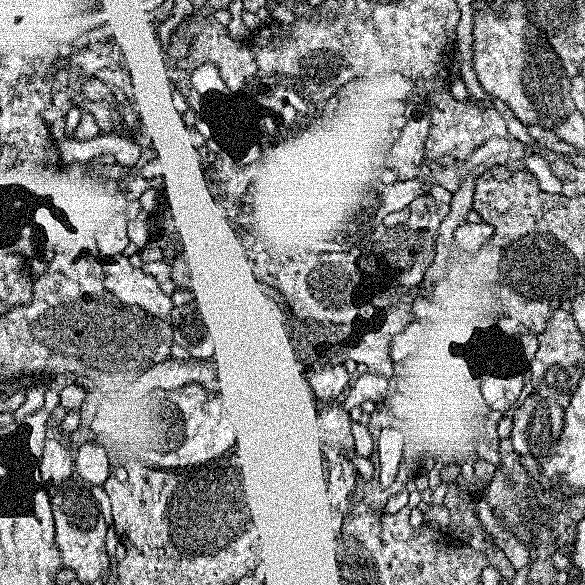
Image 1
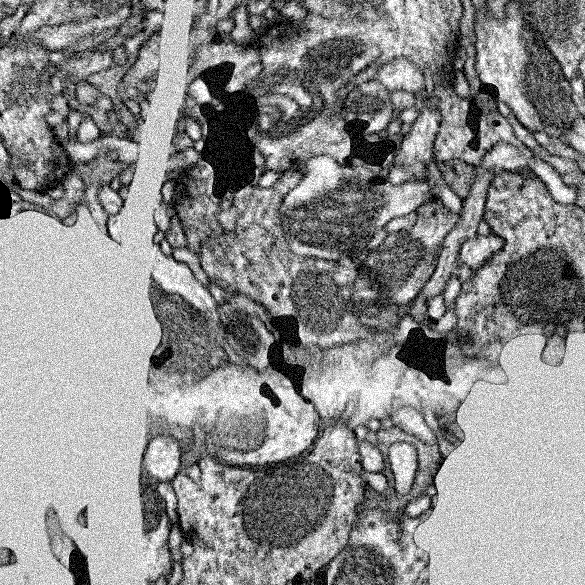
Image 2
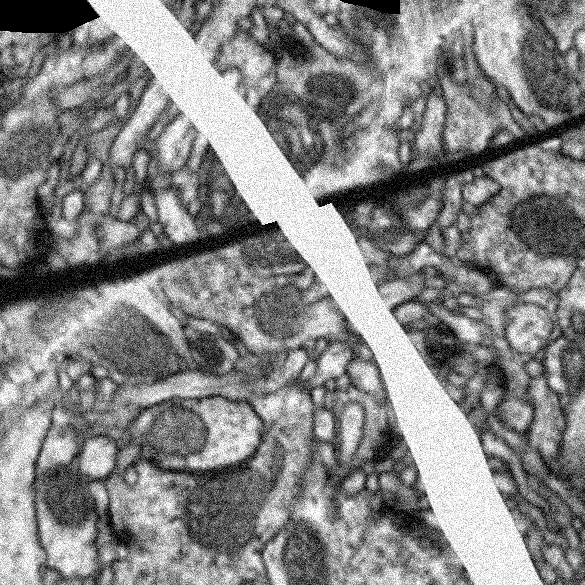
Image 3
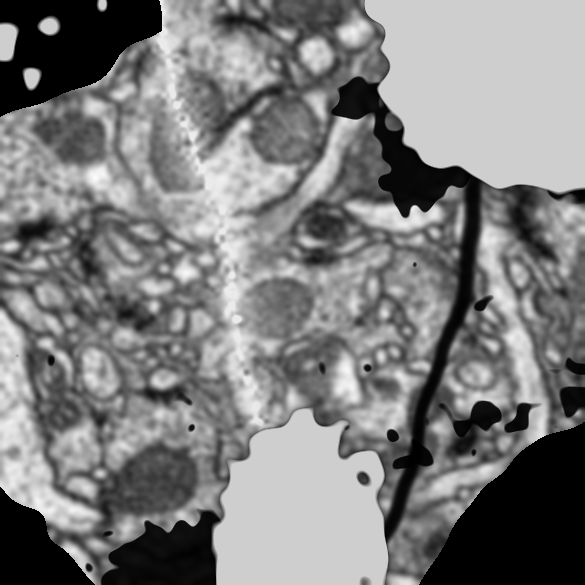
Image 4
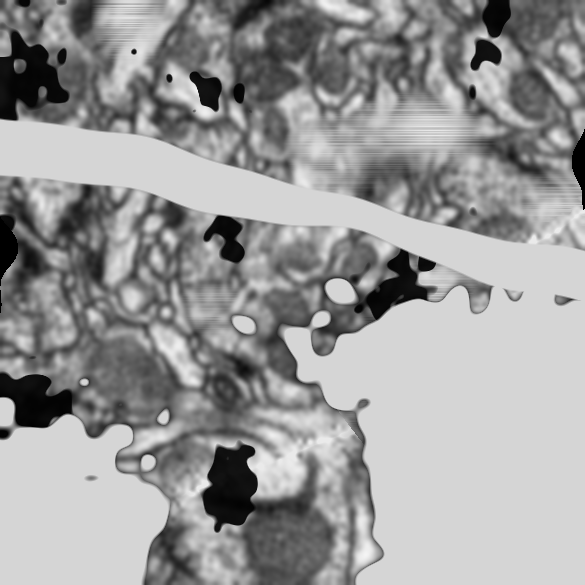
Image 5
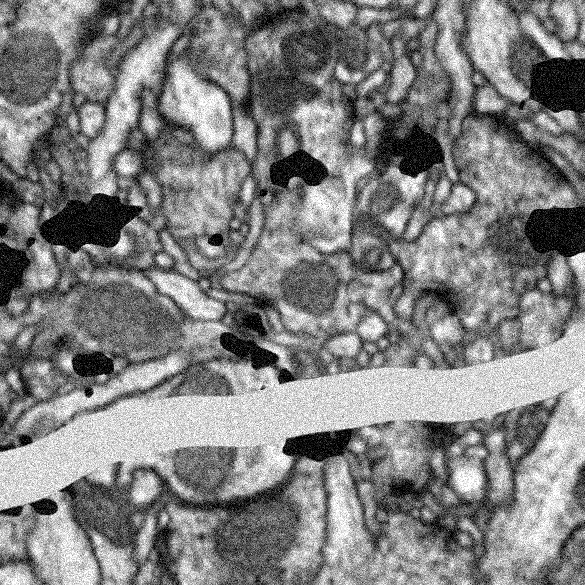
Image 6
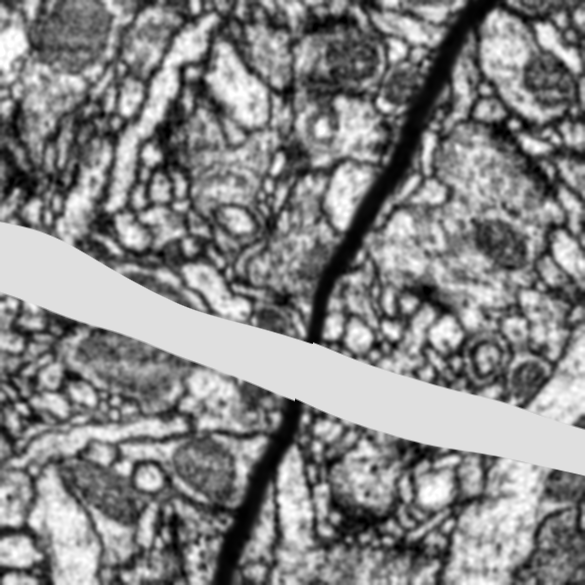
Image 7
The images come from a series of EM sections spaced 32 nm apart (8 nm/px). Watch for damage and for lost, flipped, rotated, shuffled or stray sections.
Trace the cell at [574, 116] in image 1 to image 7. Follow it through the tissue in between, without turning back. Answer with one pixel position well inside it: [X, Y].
[574, 134]

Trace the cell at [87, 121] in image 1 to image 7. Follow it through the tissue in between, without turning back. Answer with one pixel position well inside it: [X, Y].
[133, 94]

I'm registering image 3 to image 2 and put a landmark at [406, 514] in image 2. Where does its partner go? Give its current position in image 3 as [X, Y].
[342, 492]

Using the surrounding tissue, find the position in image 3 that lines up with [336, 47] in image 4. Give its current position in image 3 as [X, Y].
[83, 447]

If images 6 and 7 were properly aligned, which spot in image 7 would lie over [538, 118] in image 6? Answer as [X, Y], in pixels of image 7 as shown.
[541, 132]

